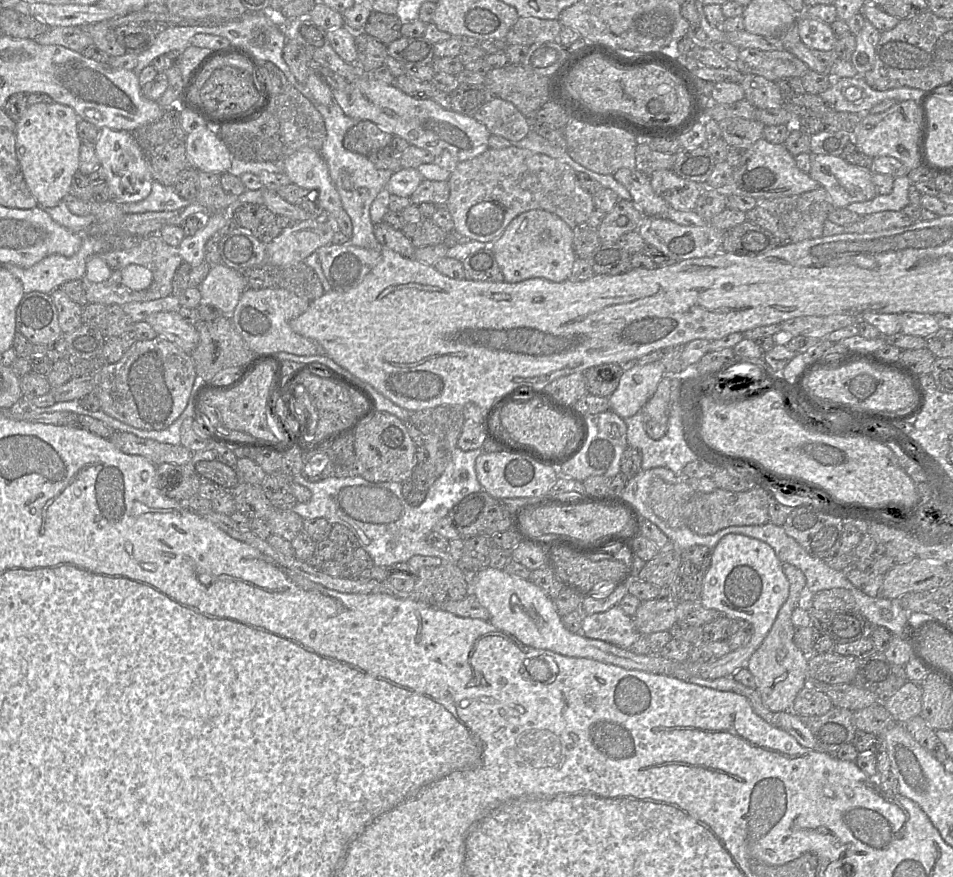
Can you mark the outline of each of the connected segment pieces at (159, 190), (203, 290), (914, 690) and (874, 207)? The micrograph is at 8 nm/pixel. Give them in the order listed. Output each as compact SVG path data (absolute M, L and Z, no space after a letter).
M153 180L150 194L139 202L124 203L121 207L126 214L174 211L189 205L192 201L180 197L174 186L166 186Z
M223 263L211 266L208 275L198 286L201 304L212 305L223 315L231 315L247 289L243 273Z
M908 681L892 696L880 701L897 723L905 724L921 713L921 684Z
M904 175L894 179L892 191L887 195L877 194L873 199L864 202L854 202L846 208L864 216L881 211L901 211L909 202L909 189L912 182Z

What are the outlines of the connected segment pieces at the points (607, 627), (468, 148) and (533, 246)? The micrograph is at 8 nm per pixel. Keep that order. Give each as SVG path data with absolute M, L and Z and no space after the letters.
M619 605L604 612L584 615L582 634L622 649L629 649L640 635L633 624L632 617L627 615Z
M361 73L358 79L347 81L346 91L332 90L332 93L333 100L355 121L372 121L392 136L401 137L410 145L431 152L436 158L448 152L459 163L489 148L491 133L475 117L445 109L433 99L410 96L394 84L375 80L369 73Z
M542 209L515 217L491 245L504 281L515 283L530 278L562 282L569 278L574 264L573 229L557 215Z

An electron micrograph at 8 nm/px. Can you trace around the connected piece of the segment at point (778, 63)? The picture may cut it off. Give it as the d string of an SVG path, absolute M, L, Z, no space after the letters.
M742 48L733 65L743 75L758 75L773 82L789 77L801 77L808 70L803 61L784 49Z

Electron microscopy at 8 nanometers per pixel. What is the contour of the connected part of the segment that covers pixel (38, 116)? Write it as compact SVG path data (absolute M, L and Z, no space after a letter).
M57 102L28 106L16 122L16 154L26 185L38 206L57 206L70 193L74 174L79 170L81 140L76 112Z

